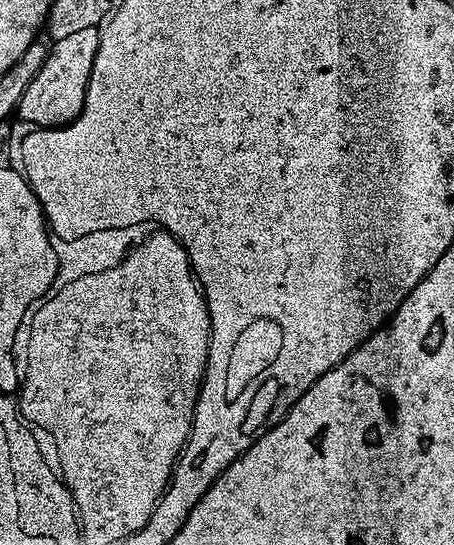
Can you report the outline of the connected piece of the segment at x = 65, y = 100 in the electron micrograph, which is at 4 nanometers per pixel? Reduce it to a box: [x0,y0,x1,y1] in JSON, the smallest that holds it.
[17,26,100,129]

